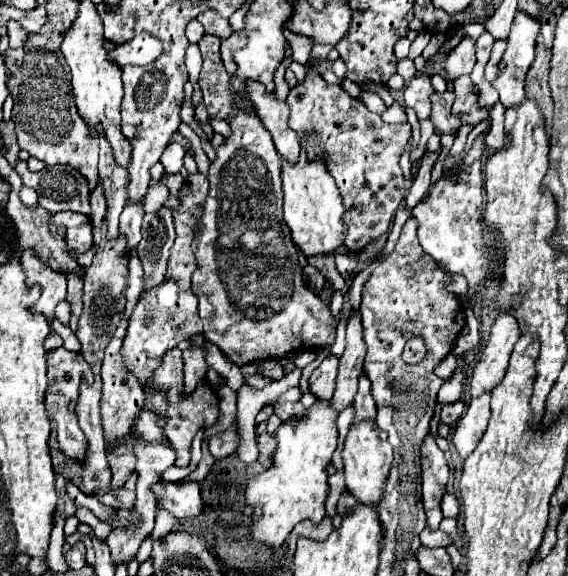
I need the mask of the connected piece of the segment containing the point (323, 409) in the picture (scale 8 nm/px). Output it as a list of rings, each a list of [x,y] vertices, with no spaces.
[[[317,400],[315,406],[307,410],[303,420],[291,420],[289,424],[281,424],[273,438],[277,440],[277,450],[273,454],[273,466],[263,474],[249,478],[245,484],[245,502],[253,508],[253,522],[251,522],[251,540],[269,548],[279,548],[301,520],[311,520],[319,524],[325,518],[325,498],[329,494],[327,486],[327,472],[325,466],[331,462],[331,456],[337,448],[337,428],[335,428],[337,412],[333,410],[331,402]]]

